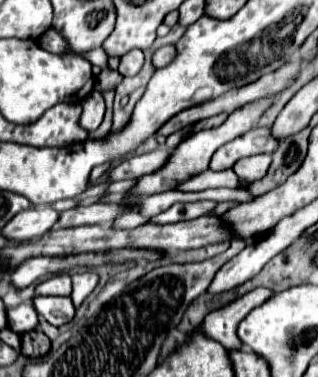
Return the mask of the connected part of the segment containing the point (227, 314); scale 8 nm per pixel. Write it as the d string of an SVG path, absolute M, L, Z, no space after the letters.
M256 288L248 294L244 294L242 298L230 302L228 306L224 308L218 308L218 310L212 310L204 322L198 326L198 330L202 334L206 334L208 338L220 342L226 350L236 350L236 348L242 348L242 344L238 342L238 336L236 336L236 328L238 324L242 322L242 318L256 306L260 306L262 302L266 302L266 298L270 298L272 290L268 288Z

